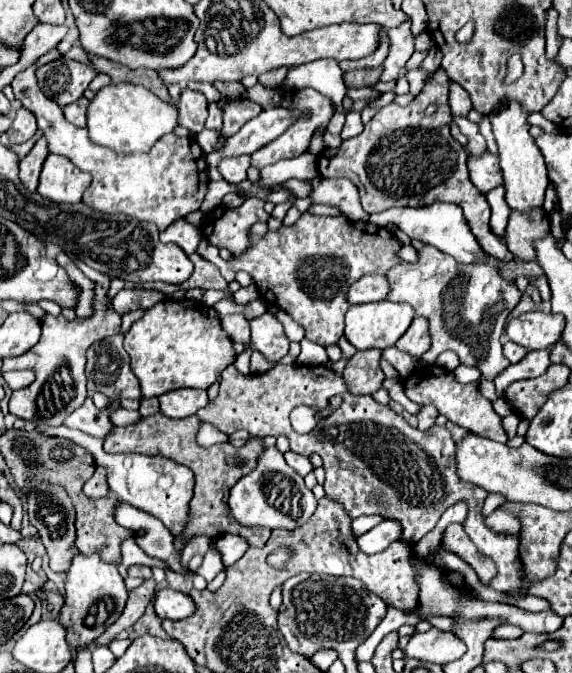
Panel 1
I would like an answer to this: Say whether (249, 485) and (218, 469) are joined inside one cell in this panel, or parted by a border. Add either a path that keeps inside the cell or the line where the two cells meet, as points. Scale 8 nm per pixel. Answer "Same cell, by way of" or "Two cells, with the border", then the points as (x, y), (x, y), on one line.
Two cells, with the border (249, 474), (240, 478), (239, 482), (236, 482), (236, 485), (230, 490), (228, 500), (233, 517), (241, 524)

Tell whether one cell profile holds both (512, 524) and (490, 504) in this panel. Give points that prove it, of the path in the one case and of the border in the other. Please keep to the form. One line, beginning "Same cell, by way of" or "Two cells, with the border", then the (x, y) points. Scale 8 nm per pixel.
Two cells, with the border (494, 530), (486, 520), (488, 520), (488, 516), (494, 510), (502, 510), (503, 507)

